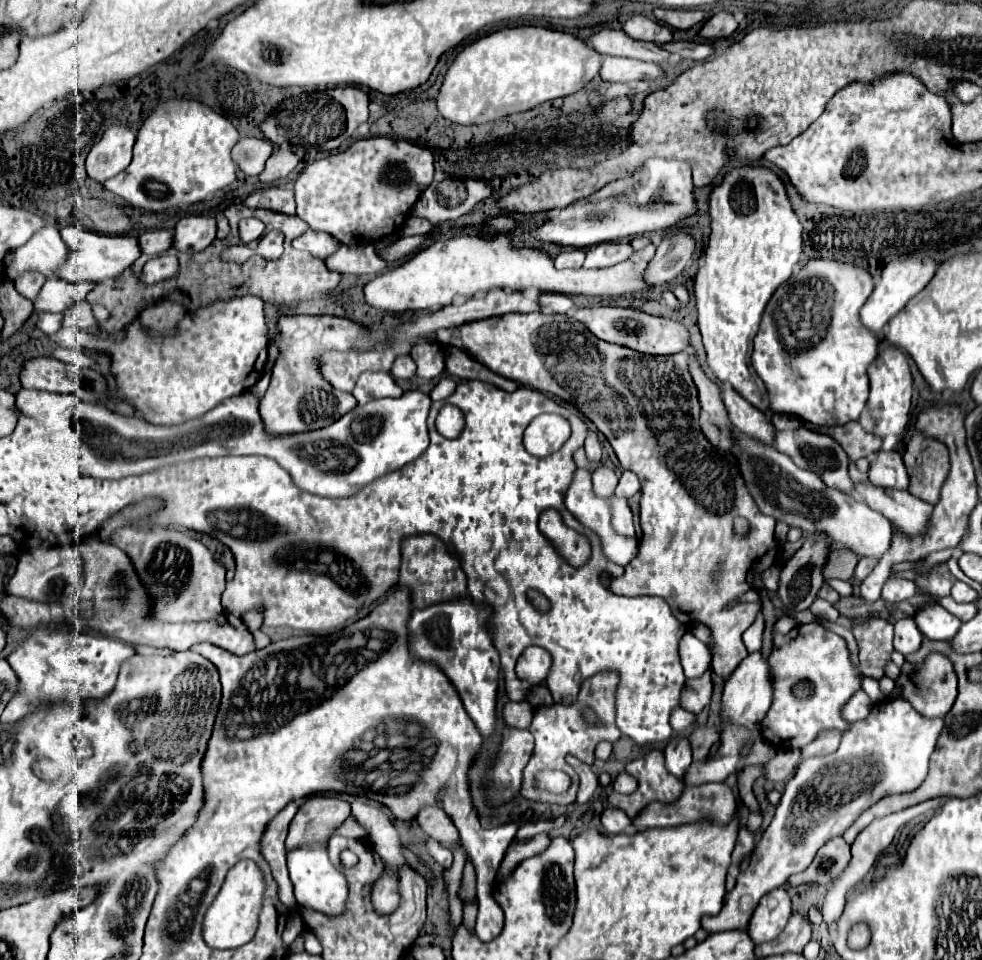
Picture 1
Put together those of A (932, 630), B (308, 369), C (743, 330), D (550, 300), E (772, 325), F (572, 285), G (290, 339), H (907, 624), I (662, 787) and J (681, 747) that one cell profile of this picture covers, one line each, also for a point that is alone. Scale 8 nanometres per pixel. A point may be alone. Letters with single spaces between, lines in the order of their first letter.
A
B G
C
D
E
F
H
I
J

